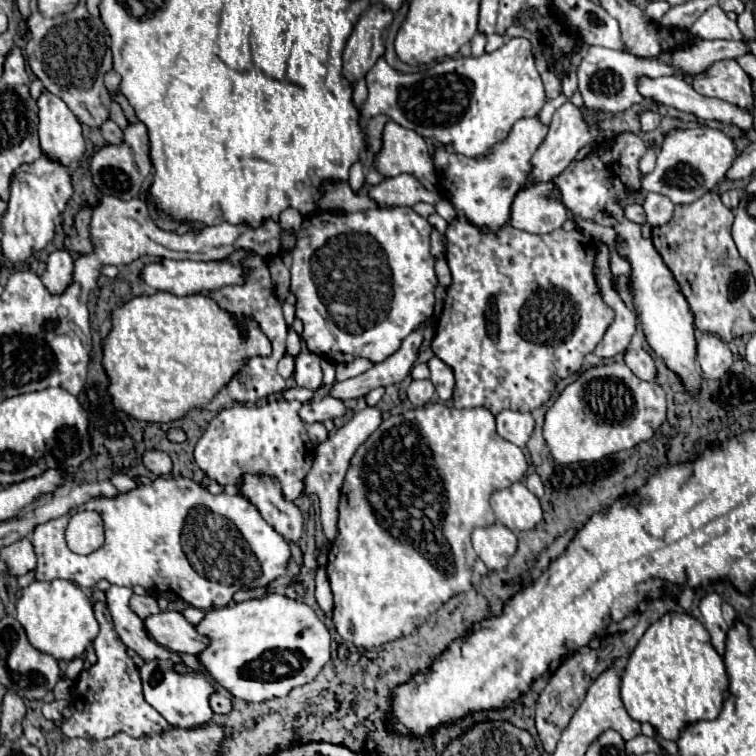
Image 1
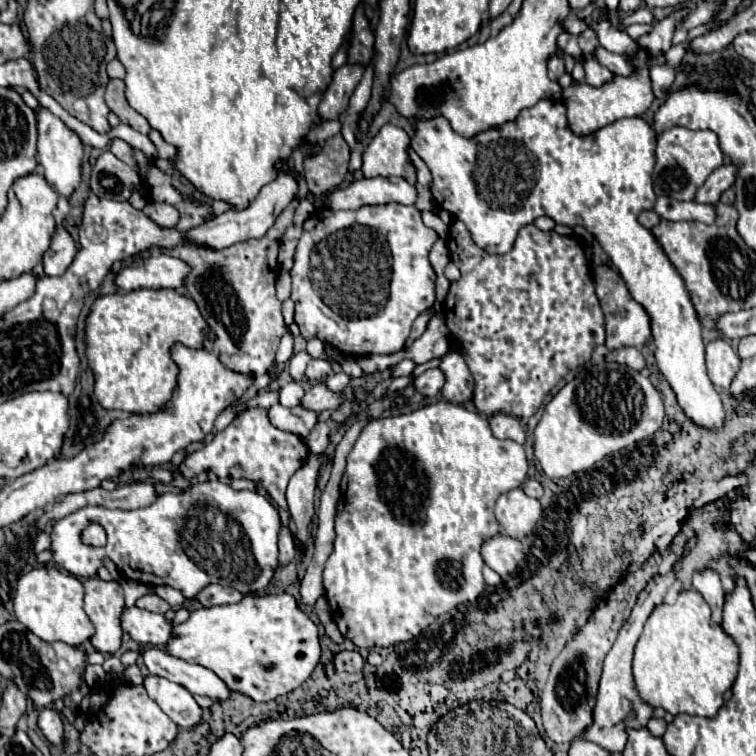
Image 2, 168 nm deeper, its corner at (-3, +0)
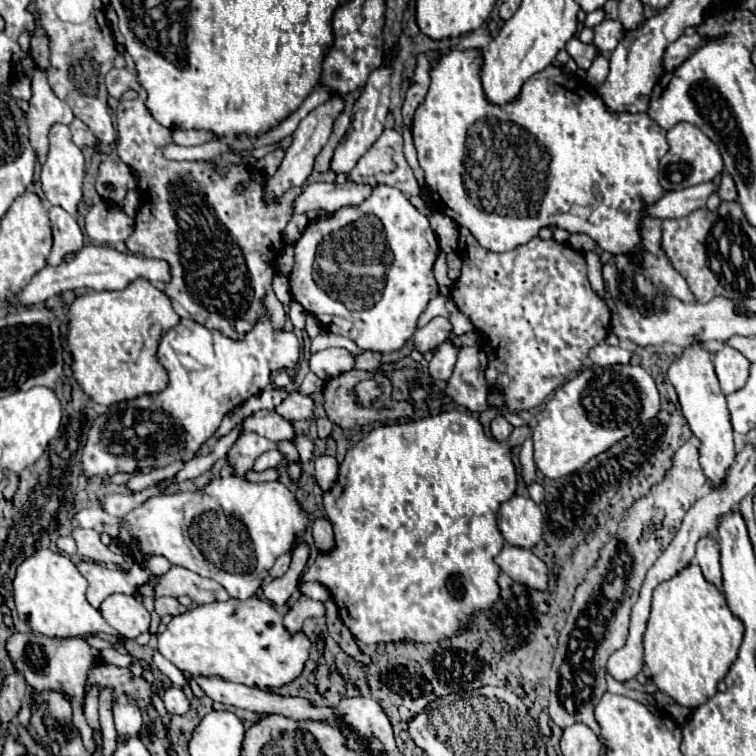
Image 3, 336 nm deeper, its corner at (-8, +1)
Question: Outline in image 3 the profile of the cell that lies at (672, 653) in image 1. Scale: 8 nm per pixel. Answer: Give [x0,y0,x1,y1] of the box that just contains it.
[643,563,743,709]

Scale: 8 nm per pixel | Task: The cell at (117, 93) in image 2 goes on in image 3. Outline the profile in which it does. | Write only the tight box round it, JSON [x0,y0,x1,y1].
[105,69,301,339]

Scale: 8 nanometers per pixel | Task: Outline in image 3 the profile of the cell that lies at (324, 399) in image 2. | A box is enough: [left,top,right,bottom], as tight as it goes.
[277,393,313,421]

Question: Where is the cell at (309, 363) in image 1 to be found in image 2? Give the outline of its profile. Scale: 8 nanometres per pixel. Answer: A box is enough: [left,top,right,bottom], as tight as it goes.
[306,358,332,382]

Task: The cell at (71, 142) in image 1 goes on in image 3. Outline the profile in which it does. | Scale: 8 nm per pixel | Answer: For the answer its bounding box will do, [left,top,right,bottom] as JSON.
[41,123,85,215]

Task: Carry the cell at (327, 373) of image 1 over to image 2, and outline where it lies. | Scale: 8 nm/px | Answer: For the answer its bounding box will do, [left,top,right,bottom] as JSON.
[306,338,326,358]

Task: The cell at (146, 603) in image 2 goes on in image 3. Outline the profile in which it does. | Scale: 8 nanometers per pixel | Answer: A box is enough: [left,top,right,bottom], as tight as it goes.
[155,597,187,617]

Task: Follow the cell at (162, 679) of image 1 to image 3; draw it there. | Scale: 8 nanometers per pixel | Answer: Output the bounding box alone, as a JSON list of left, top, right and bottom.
[163,685,191,717]

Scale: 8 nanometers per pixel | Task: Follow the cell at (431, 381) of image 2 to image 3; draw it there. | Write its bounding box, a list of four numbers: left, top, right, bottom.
[429,341,459,381]

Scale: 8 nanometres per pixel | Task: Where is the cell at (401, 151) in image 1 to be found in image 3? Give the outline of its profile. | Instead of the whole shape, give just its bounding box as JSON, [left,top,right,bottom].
[349,129,421,197]

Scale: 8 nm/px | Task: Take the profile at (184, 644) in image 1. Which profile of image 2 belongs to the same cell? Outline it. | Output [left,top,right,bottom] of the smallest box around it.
[120,608,172,648]

